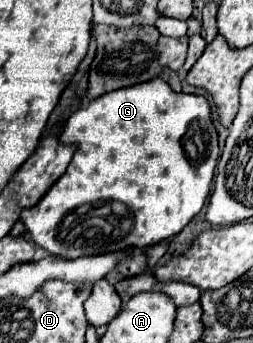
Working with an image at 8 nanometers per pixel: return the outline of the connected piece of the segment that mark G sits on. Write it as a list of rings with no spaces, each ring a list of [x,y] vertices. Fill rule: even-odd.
[[[153,79],[149,83],[109,91],[97,99],[93,99],[89,105],[77,109],[65,123],[59,139],[69,139],[69,143],[77,145],[75,155],[65,171],[65,175],[45,193],[45,197],[31,209],[25,209],[21,213],[21,221],[31,235],[33,243],[47,253],[61,257],[61,259],[79,259],[79,257],[91,257],[91,255],[105,255],[113,251],[123,251],[123,249],[145,249],[151,245],[157,245],[173,235],[177,235],[205,205],[205,199],[211,193],[211,183],[213,183],[213,173],[219,157],[219,145],[217,145],[217,131],[211,123],[211,111],[209,103],[201,95],[187,95],[187,93],[175,93],[163,79]]]

